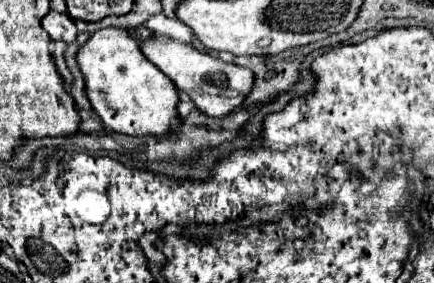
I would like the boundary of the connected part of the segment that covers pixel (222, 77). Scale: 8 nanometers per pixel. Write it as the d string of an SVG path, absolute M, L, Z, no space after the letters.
M153 36L153 40L147 40L143 44L143 54L163 72L167 74L175 86L189 94L189 98L197 104L201 112L213 118L229 116L237 108L243 106L243 100L253 88L255 74L249 68L241 68L237 64L227 64L211 54L199 52L193 46L187 46L179 40L165 38L165 36Z

